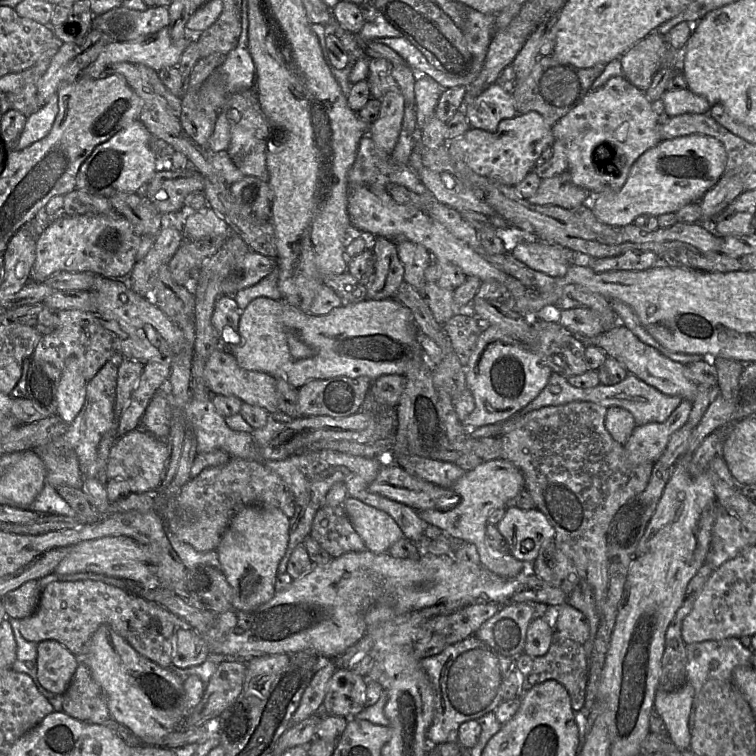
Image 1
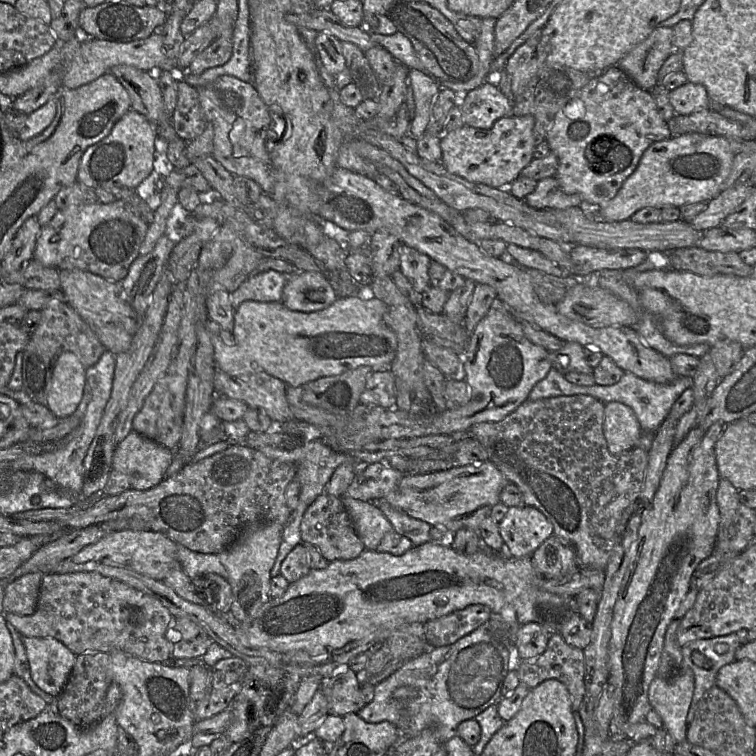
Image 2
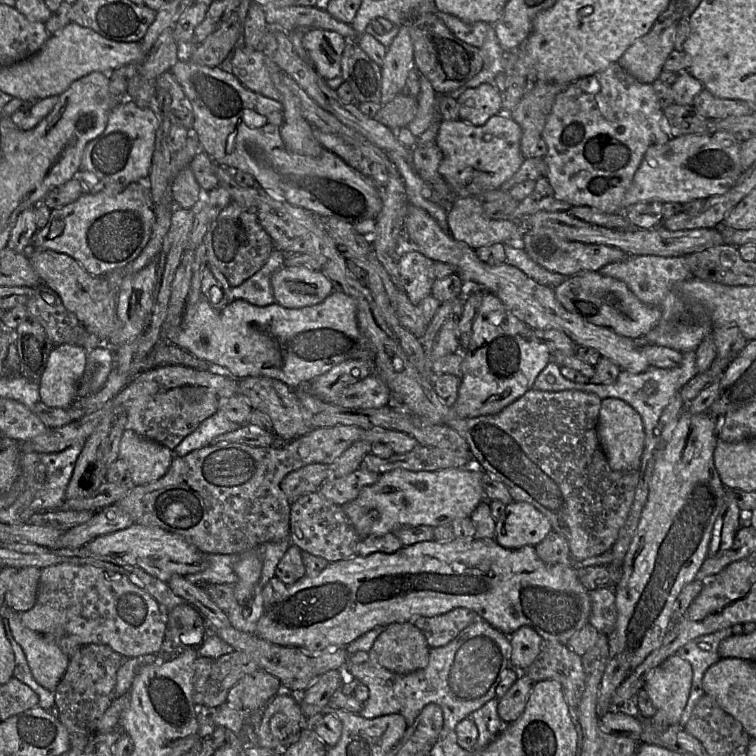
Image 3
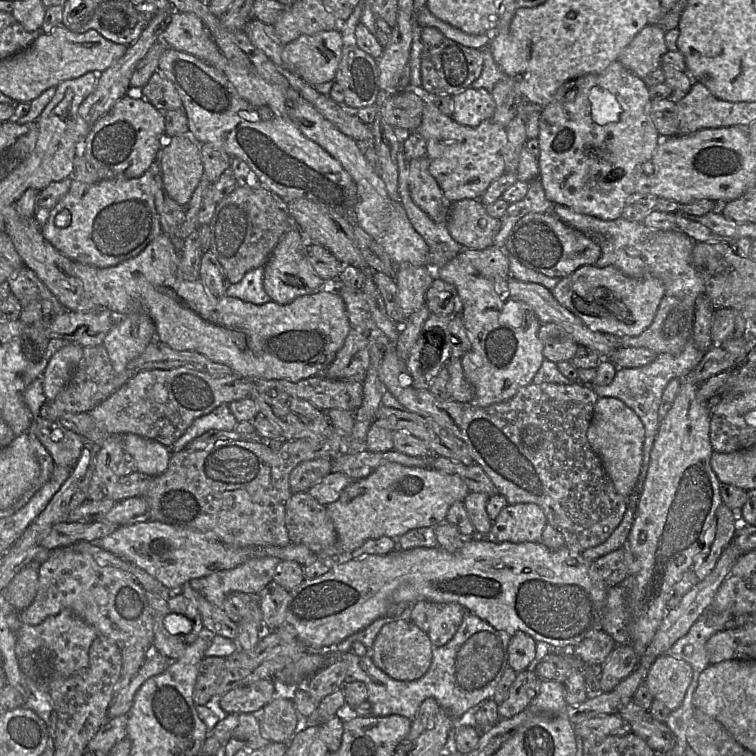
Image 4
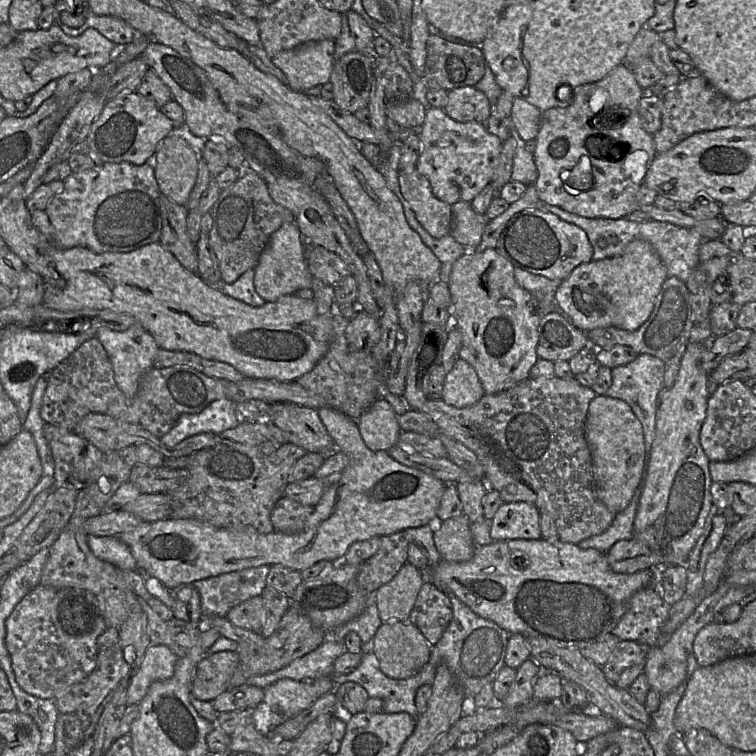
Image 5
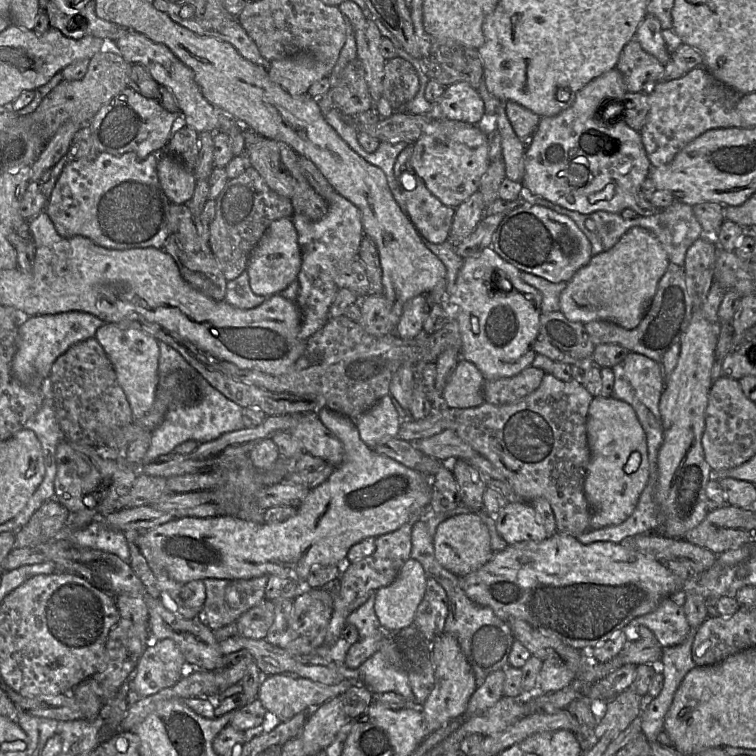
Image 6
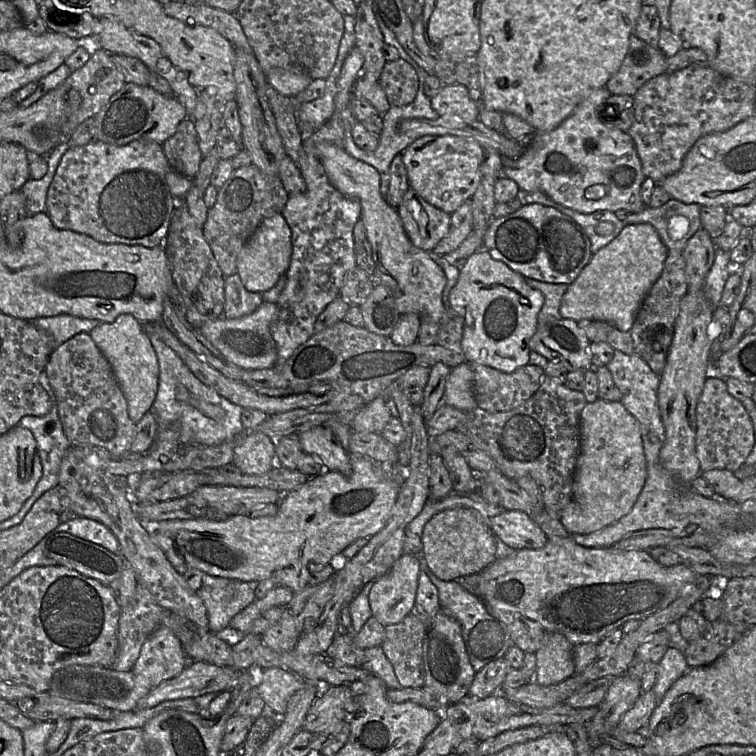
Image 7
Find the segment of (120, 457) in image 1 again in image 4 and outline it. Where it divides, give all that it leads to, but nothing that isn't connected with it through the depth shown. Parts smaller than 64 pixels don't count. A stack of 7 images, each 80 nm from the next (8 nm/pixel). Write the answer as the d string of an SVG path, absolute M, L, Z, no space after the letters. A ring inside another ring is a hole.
M128 433L122 437L122 446L134 458L136 471L151 477L166 472L172 452L165 445Z

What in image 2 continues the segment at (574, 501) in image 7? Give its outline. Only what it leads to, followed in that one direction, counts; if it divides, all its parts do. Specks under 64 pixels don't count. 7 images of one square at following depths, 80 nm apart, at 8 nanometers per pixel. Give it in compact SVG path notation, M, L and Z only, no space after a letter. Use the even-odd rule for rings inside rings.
M608 402L604 405L603 433L609 452L619 455L638 447L643 431L630 407Z

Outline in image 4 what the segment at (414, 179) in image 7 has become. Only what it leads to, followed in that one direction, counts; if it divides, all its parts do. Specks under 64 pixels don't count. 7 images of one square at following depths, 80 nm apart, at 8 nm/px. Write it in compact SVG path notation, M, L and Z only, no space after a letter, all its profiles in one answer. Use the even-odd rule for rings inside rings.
M428 96L424 101L418 132L427 142L429 172L437 181L445 198L452 204L463 199L480 199L489 185L505 173L508 153L507 130L491 120L476 127L457 123L434 105Z

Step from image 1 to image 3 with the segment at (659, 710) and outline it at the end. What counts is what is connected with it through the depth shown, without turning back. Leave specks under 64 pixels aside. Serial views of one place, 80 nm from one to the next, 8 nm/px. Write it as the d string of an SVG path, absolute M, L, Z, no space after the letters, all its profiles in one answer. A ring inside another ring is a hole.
M678 654L656 667L644 689L657 710L667 714L671 726L678 726L693 682L692 665Z

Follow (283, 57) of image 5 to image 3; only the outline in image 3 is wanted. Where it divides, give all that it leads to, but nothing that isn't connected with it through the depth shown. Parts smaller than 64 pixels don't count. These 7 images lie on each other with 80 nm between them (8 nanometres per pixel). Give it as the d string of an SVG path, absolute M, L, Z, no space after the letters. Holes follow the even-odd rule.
M302 29L302 46L316 72L329 80L341 73L341 58L346 39L339 33L324 29Z

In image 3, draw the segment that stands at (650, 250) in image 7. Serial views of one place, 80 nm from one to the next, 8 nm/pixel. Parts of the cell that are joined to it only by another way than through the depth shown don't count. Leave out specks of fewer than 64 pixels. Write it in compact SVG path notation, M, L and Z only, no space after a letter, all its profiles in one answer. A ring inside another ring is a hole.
M581 271L553 288L561 305L596 326L610 328L621 336L637 339L652 330L661 318L659 306L640 301L625 283L596 271Z

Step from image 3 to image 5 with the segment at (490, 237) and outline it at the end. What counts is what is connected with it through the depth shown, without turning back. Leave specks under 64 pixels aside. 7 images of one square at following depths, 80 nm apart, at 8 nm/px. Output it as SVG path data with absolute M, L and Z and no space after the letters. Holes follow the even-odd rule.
M460 201L452 207L451 235L465 249L476 249L489 222L486 215L475 212L470 202Z

